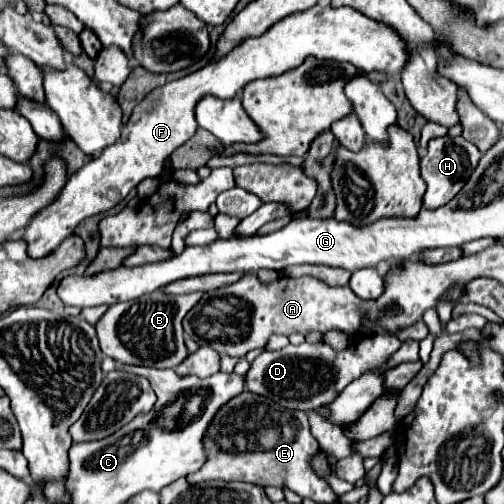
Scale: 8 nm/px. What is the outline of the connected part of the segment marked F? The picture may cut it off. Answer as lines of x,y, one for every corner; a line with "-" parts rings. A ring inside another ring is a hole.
315,5
307,11
287,15
263,35
243,39
219,61
151,91
133,109
133,115
123,127
119,141
109,145
99,157
73,173
59,195
31,217
21,237
27,243
27,255
31,259
47,257
75,231
83,219
113,209
143,179
159,177
171,153
195,135
195,105
199,99
207,95
233,99
249,81
277,77
285,71
297,69
307,57
349,61
363,71
387,71
389,77
397,75
407,61
405,45
397,39
397,31
391,31
385,23
375,23
353,7
323,9
321,5

